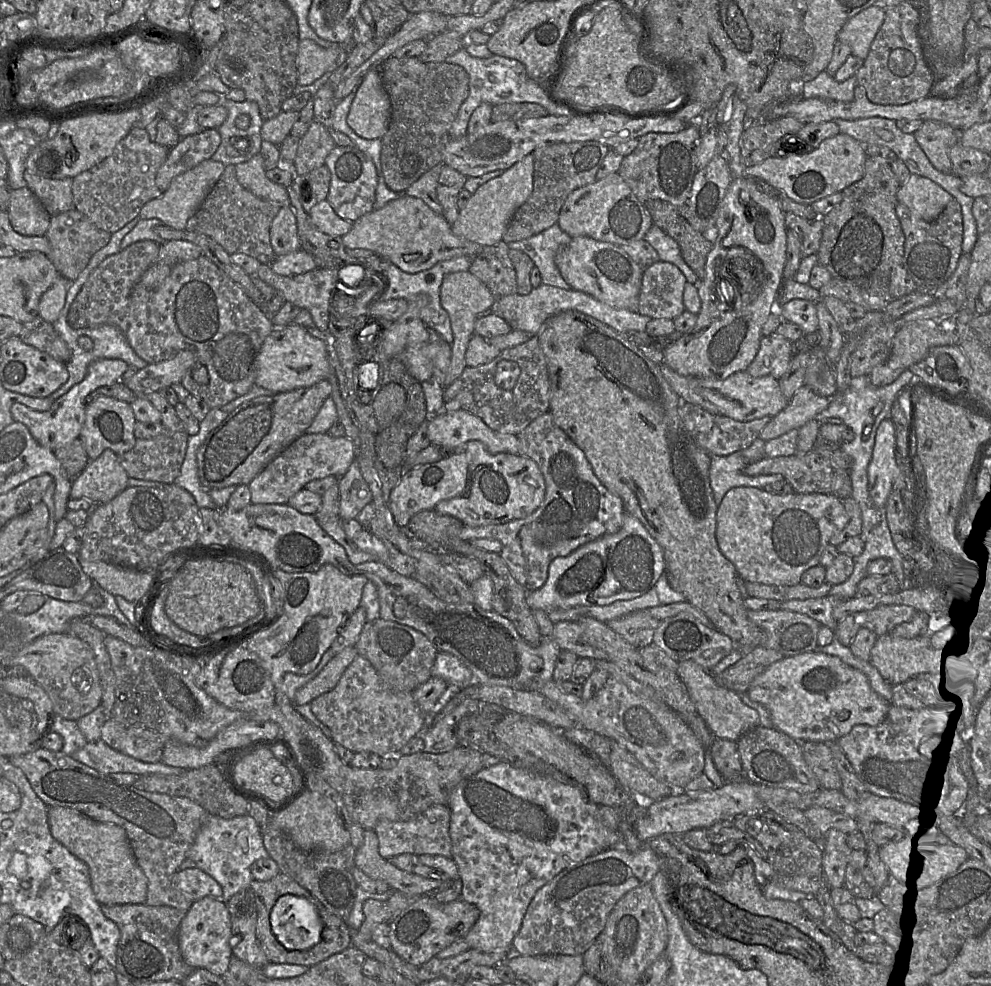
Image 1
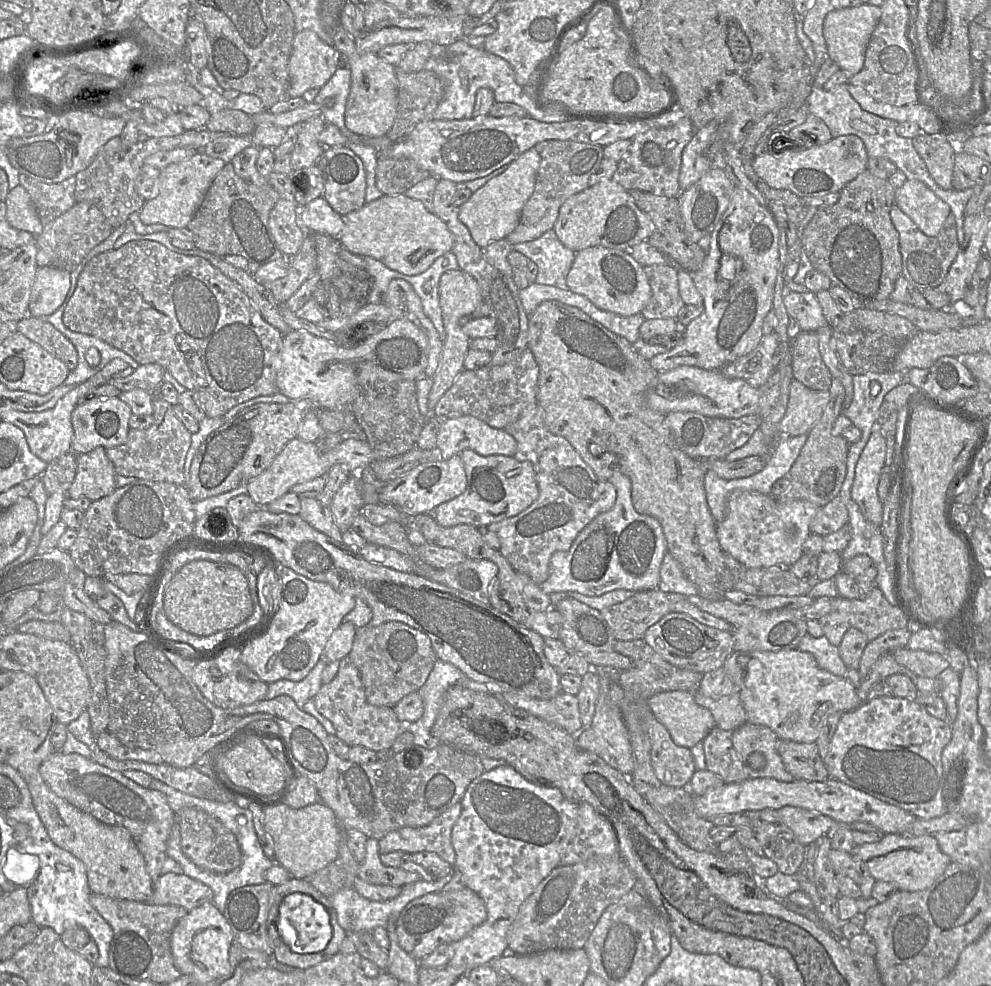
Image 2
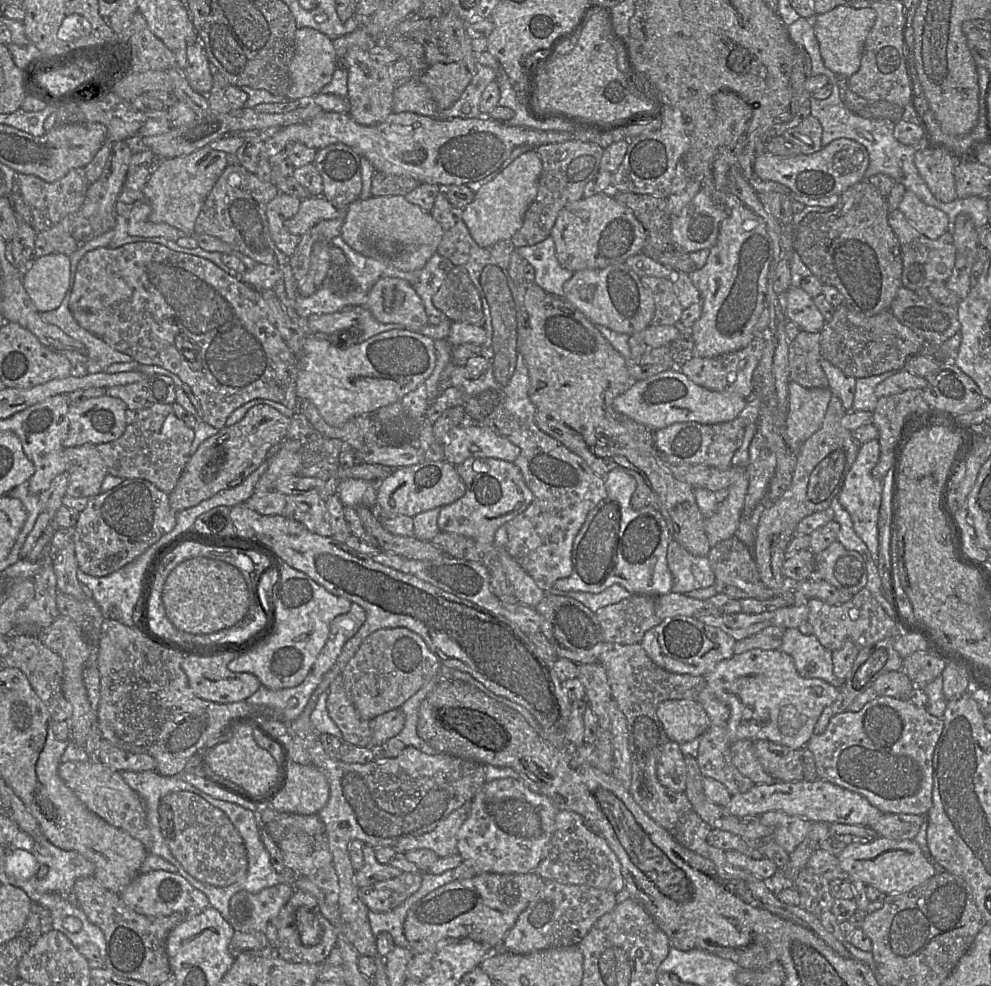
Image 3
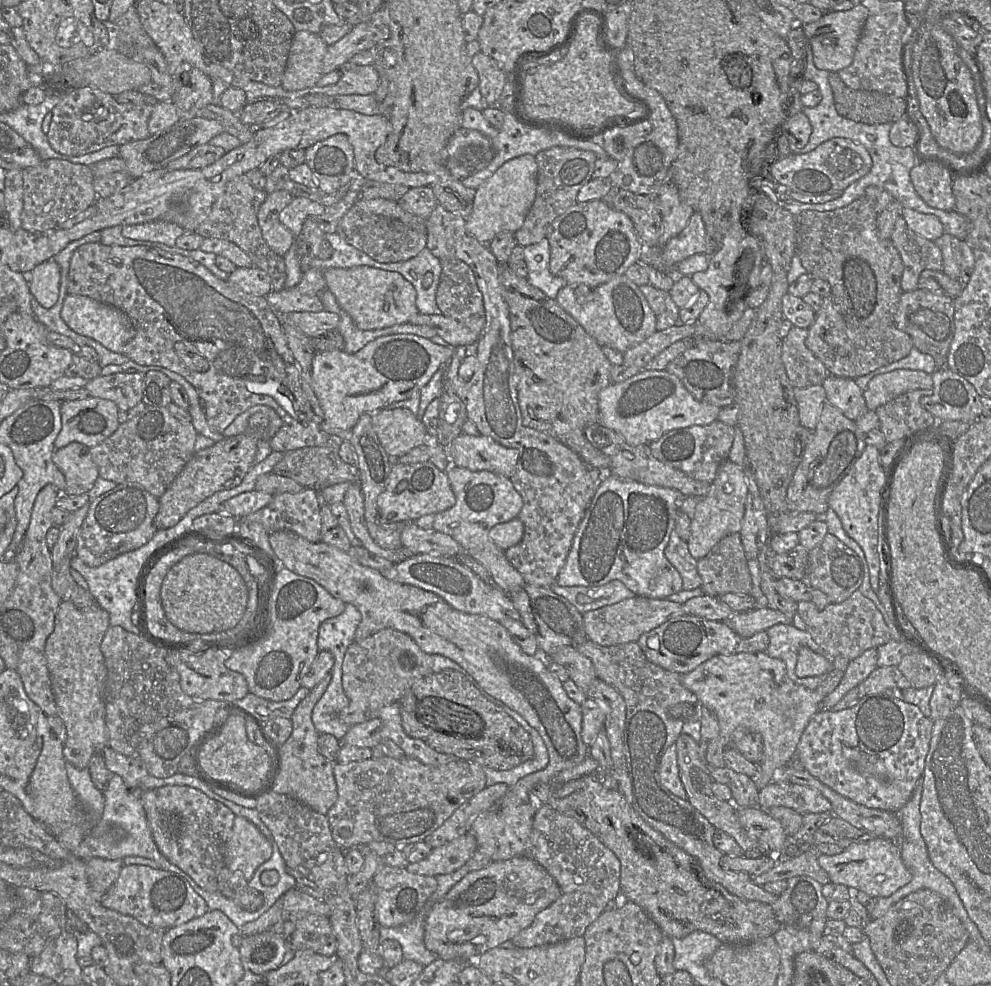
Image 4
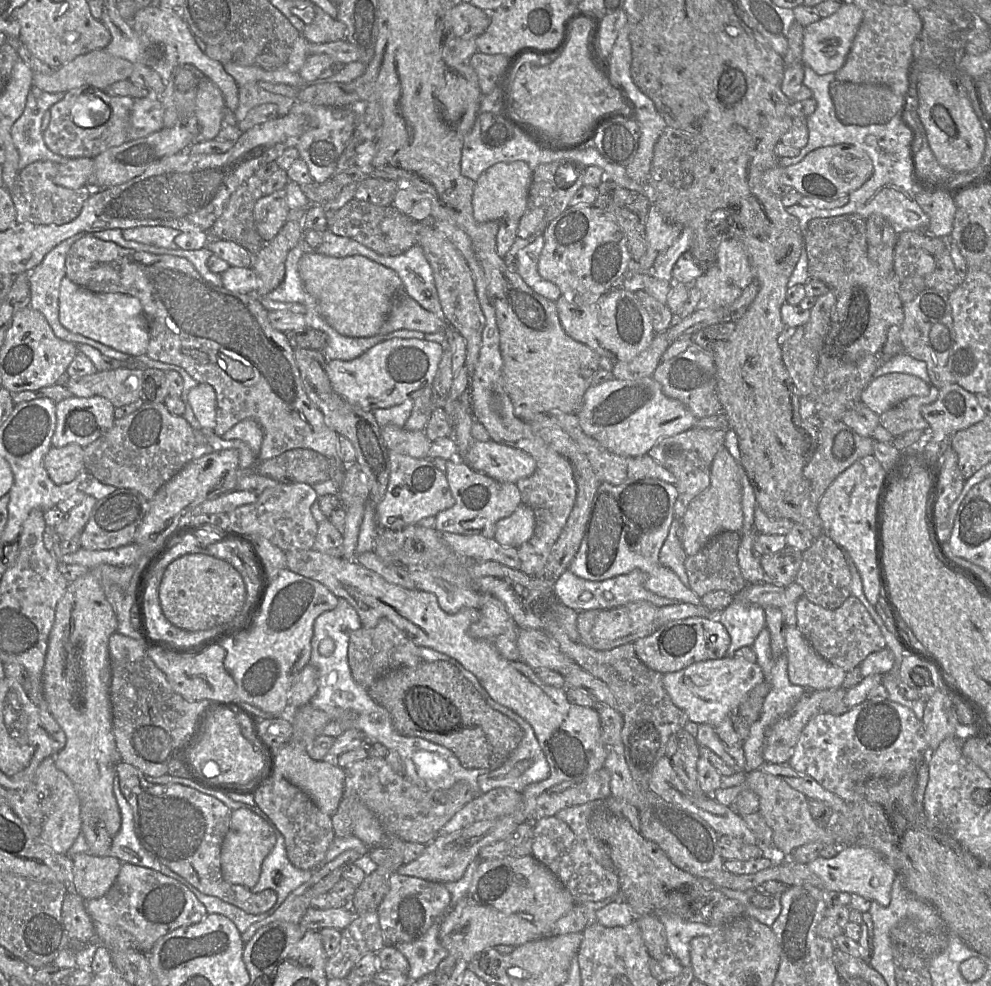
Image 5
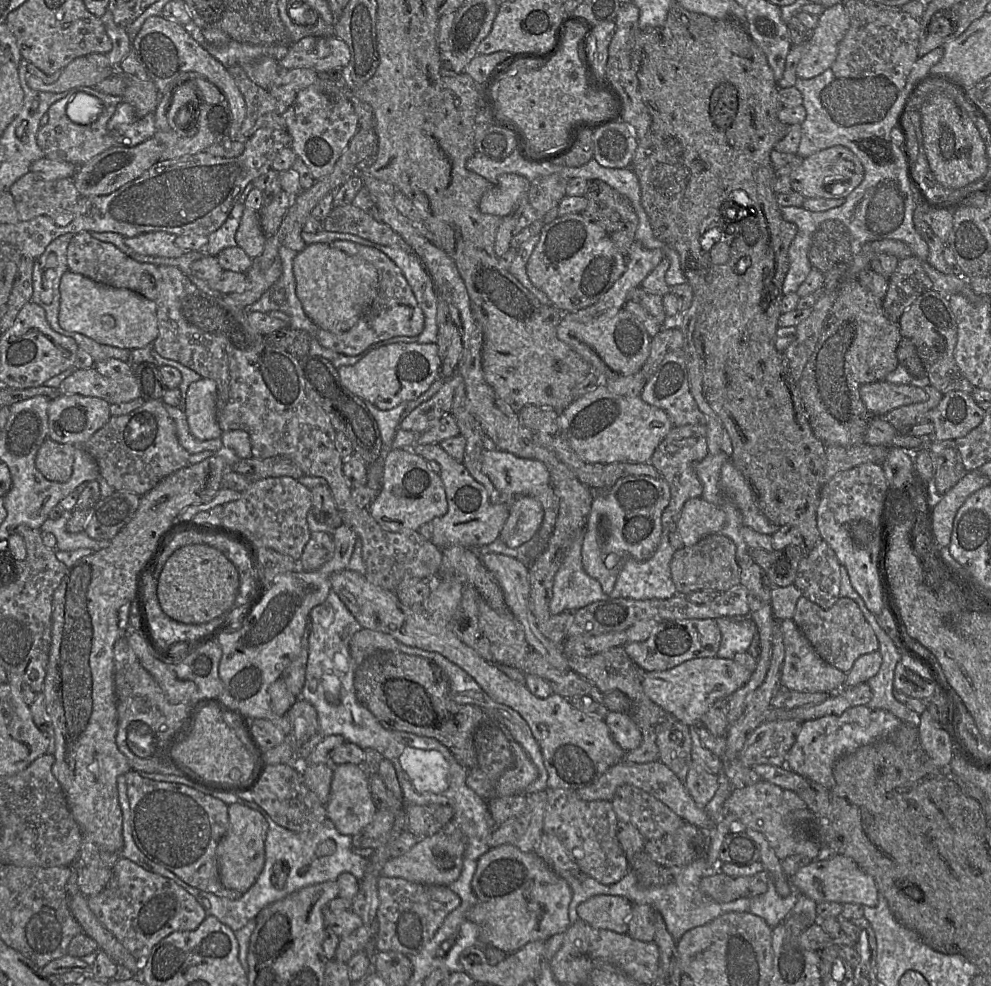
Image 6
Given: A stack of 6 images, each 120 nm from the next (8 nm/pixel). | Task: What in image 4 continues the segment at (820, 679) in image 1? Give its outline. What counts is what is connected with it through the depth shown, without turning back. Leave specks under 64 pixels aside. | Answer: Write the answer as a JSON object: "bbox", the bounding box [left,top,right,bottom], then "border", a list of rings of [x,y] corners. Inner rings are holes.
{"bbox":[682,652,822,790],"border":[[[766,652],[713,656],[691,672],[683,674],[682,683],[697,696],[698,706],[706,707],[715,714],[720,726],[719,736],[707,743],[705,760],[708,765],[725,767],[724,752],[732,747],[731,736],[738,727],[747,728],[761,735],[764,750],[761,760],[756,764],[757,773],[751,778],[758,790],[775,780],[778,772],[795,759],[801,735],[810,719],[821,709],[822,704],[819,693],[793,682],[787,675],[785,663],[770,657]]]}

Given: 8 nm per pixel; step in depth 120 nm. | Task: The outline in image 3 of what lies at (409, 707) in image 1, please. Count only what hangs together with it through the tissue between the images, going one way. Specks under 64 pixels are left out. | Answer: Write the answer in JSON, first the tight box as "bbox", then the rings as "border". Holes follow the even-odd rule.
{"bbox":[327,675,372,747],"border":[[[342,675],[328,688],[327,711],[342,733],[342,742],[359,747],[370,747],[372,730],[370,720],[364,719],[346,694]]]}

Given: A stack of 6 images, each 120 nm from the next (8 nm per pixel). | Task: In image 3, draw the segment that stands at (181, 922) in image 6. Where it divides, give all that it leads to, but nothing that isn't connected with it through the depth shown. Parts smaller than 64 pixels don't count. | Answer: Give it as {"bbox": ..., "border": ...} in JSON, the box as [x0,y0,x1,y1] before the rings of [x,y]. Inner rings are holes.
{"bbox":[119,870,210,918],"border":[[[164,870],[139,873],[119,895],[128,907],[138,914],[153,917],[168,916],[177,912],[184,918],[190,918],[210,906],[207,896],[184,877]]]}

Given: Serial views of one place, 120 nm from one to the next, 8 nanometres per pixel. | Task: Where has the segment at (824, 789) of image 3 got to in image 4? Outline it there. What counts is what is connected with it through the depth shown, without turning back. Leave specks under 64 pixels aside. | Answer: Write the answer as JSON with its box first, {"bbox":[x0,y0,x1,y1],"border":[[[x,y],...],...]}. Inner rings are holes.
{"bbox":[757,778,832,815],"border":[[[777,778],[759,790],[757,802],[757,807],[763,810],[775,806],[791,808],[801,815],[821,812],[832,813],[830,802],[818,790]]]}

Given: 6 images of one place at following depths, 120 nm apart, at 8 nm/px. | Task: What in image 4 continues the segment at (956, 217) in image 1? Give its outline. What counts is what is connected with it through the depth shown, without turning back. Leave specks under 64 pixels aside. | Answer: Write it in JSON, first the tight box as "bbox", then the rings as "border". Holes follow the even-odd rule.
{"bbox":[891,216,943,292],"border":[[[903,216],[895,222],[891,241],[904,264],[901,280],[903,292],[918,289],[919,278],[924,270],[943,271],[940,248],[934,241],[927,240],[912,231]]]}

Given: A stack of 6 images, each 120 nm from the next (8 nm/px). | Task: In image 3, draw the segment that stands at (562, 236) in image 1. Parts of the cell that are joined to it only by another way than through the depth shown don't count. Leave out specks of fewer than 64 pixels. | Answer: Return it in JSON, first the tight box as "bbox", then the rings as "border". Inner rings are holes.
{"bbox":[517,236,574,297],"border":[[[551,236],[532,246],[517,247],[519,253],[535,270],[534,283],[547,293],[564,297],[563,285],[574,272],[563,268],[556,258]]]}

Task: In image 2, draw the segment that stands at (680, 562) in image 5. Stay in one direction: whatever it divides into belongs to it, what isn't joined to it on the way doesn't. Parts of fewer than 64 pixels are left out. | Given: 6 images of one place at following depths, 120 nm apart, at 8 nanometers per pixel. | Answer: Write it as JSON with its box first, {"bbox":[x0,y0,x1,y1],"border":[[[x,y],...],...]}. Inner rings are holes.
{"bbox":[657,551,698,597],"border":[[[668,551],[660,567],[660,581],[657,589],[687,597],[698,595],[696,585],[686,577],[678,561]]]}

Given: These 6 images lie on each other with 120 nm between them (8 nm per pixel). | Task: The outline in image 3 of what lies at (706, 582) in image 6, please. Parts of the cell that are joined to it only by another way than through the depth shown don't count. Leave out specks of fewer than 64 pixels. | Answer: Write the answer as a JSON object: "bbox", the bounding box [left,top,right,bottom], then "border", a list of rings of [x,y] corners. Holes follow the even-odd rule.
{"bbox":[707,536,775,600],"border":[[[733,536],[712,547],[707,555],[715,576],[714,588],[717,594],[724,594],[733,599],[767,600],[775,597],[774,592],[761,580],[750,549],[737,537]]]}

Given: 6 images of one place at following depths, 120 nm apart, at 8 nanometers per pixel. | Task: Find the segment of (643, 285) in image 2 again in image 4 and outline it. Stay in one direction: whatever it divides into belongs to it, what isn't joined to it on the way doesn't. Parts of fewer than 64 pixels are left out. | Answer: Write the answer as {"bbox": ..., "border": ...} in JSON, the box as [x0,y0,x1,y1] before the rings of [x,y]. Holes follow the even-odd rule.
{"bbox":[555,274,656,353],"border":[[[624,274],[591,289],[589,296],[579,300],[576,295],[578,285],[567,284],[559,290],[555,300],[559,306],[571,315],[583,329],[602,347],[610,347],[621,353],[647,339],[656,331],[656,317],[642,294],[640,287]]]}

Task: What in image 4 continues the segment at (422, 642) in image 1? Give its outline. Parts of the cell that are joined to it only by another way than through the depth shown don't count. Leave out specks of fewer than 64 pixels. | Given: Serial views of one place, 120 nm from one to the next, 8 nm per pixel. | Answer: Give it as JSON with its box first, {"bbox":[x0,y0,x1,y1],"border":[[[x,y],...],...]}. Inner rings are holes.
{"bbox":[339,628,433,726],"border":[[[384,628],[362,640],[353,641],[342,663],[342,686],[349,704],[339,713],[348,726],[378,718],[380,710],[400,699],[419,680],[433,673],[432,655],[424,652],[406,633]]]}

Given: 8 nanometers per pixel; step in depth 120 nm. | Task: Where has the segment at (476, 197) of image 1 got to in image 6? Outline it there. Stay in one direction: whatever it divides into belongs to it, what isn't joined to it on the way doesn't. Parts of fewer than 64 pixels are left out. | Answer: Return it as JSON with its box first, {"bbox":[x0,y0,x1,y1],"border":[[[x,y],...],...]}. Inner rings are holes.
{"bbox":[479,173,531,217],"border":[[[515,173],[502,174],[479,201],[479,210],[485,214],[505,217],[519,198],[528,194],[531,181]]]}

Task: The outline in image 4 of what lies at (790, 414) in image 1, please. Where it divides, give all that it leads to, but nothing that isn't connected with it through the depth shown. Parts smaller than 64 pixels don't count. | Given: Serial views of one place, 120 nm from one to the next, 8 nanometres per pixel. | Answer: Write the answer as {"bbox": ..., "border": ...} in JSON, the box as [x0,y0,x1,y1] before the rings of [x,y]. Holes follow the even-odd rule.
{"bbox":[794,385,827,431],"border":[[[822,385],[808,388],[794,388],[800,423],[803,427],[814,431],[822,408],[827,401],[826,391]]]}

